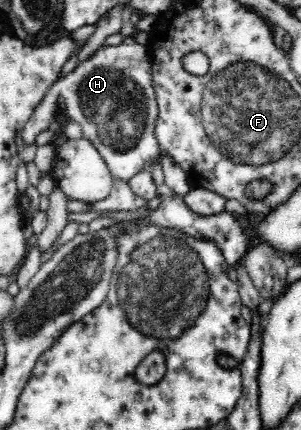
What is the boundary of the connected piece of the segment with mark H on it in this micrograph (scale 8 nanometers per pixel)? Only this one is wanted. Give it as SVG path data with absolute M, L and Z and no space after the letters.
M130 42L115 47L105 46L50 86L20 134L22 139L26 145L35 143L40 133L50 129L60 96L66 105L65 112L82 127L83 137L97 147L113 179L127 182L148 159L160 154L154 134L159 110L150 69L150 55Z

